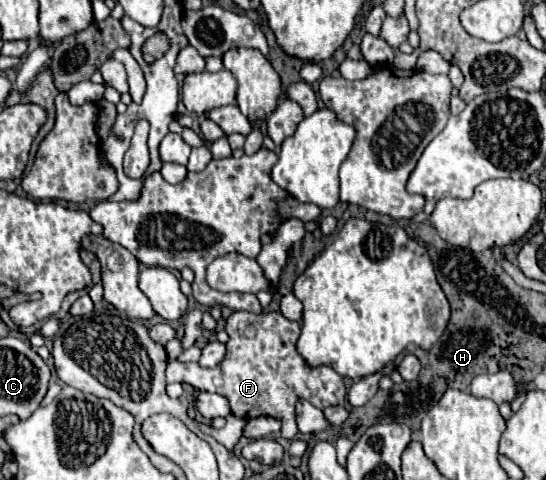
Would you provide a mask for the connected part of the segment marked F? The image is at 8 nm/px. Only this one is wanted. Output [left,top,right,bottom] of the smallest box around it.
[166,312,346,440]

